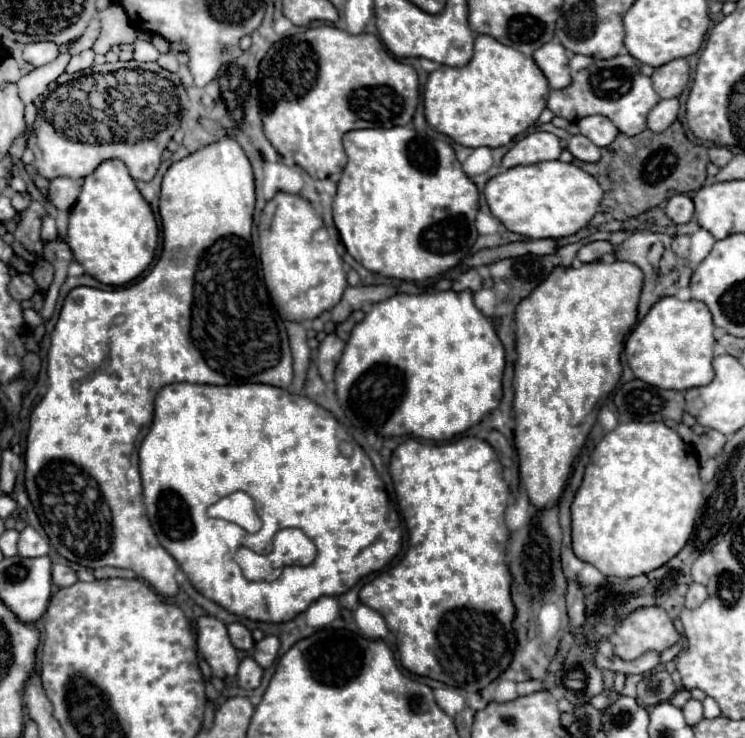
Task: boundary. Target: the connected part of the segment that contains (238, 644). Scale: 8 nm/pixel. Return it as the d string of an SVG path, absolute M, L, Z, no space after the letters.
M239 622L229 624L227 630L229 630L229 638L231 638L231 642L233 642L233 646L235 646L237 650L243 650L243 652L253 650L255 640L253 640L251 632L249 632L243 624L239 624Z

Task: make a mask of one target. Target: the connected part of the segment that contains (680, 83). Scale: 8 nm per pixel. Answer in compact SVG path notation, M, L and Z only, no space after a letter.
M685 58L671 60L659 68L655 68L653 76L653 88L661 98L673 98L679 96L689 80L689 64Z

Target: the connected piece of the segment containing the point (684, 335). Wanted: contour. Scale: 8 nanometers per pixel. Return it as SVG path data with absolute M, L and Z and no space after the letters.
M667 296L661 298L629 334L625 356L635 378L649 382L651 386L661 386L667 390L689 390L697 386L707 386L713 380L713 332L715 326L709 308L703 302L681 302L675 296Z

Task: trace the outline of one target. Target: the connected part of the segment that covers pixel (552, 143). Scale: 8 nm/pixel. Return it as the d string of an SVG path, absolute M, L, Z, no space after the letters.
M533 132L523 140L515 142L513 148L503 158L503 168L515 166L531 166L545 160L557 160L561 154L559 138L549 132Z

